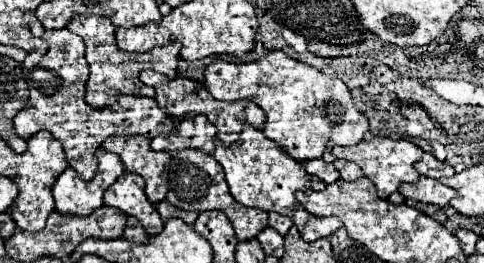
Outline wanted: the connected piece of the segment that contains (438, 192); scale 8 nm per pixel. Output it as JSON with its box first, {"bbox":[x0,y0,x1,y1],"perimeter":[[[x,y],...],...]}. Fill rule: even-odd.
{"bbox":[399,176,455,206],"perimeter":[[[419,176],[419,180],[415,184],[403,184],[399,188],[399,192],[405,198],[417,200],[417,202],[427,202],[427,204],[435,204],[435,206],[447,206],[455,194],[453,188],[441,184],[439,180],[427,178],[427,176]]]}

